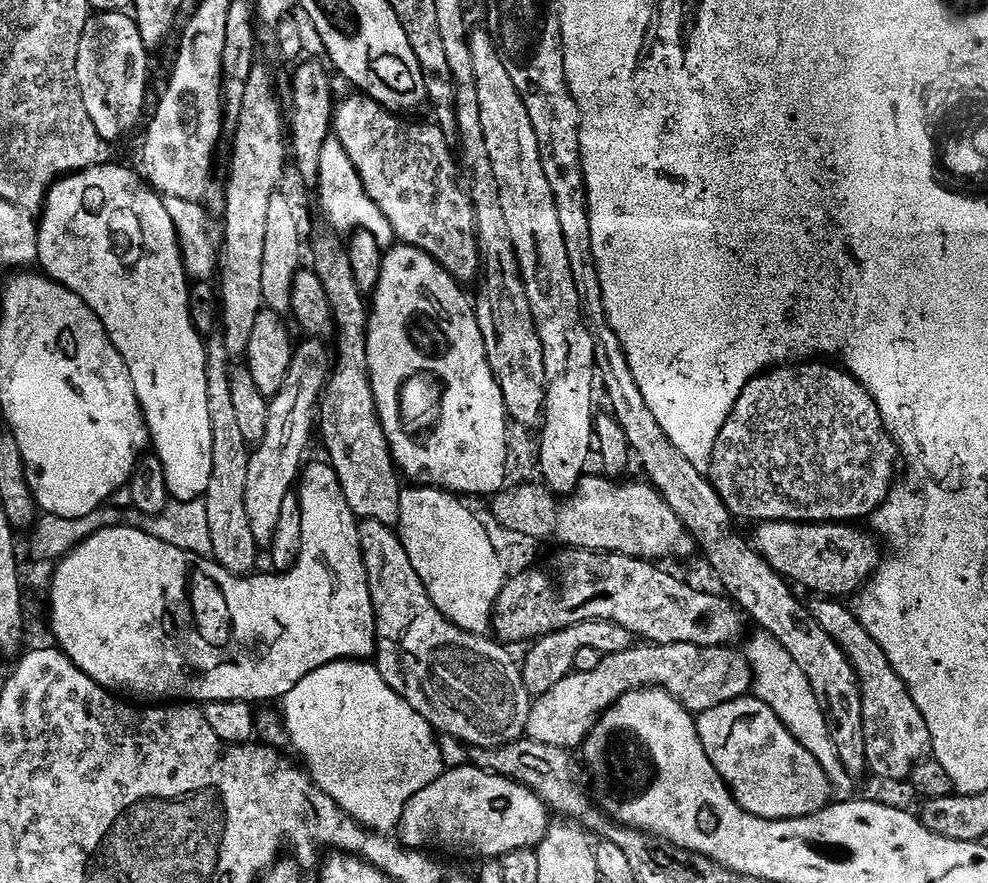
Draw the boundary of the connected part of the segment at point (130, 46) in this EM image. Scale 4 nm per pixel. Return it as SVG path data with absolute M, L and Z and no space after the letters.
M102 12L89 19L78 46L78 86L82 90L82 102L86 102L90 122L94 122L94 130L98 130L106 142L126 135L144 112L144 99L148 96L148 56L150 49L142 42L136 21L128 12Z

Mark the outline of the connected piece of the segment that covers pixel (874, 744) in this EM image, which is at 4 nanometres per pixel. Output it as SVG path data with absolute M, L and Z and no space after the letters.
M816 598L811 601L812 616L834 638L856 671L862 694L862 726L866 738L868 769L880 780L907 781L916 764L929 759L932 751L930 730L920 705L914 702L902 678L890 666L890 658L878 646L875 635L836 598Z

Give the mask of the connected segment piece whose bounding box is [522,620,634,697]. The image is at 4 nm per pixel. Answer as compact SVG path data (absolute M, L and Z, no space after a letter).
M587 620L581 624L573 624L571 628L540 637L527 649L527 656L522 661L524 683L528 685L528 691L533 697L544 696L554 685L562 682L562 678L572 675L574 657L578 650L593 648L600 652L601 657L606 657L633 647L633 644L632 633L615 624L613 620Z

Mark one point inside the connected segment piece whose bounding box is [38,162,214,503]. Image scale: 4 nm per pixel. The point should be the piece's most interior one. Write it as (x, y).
(105, 235)

